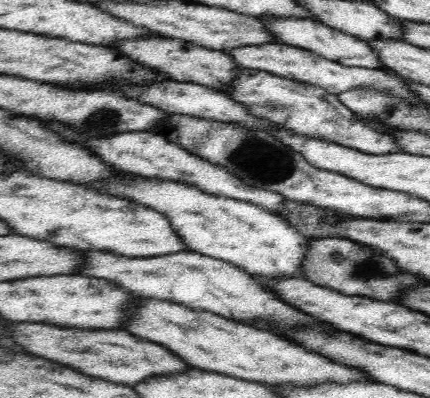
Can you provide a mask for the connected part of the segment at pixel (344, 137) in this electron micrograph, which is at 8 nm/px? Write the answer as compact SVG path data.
M242 69L238 78L232 82L228 96L246 105L246 109L256 117L277 124L279 128L288 128L300 136L327 140L371 155L399 151L392 137L379 134L370 126L364 125L338 100L337 95L330 94L318 86L288 80L269 72Z

